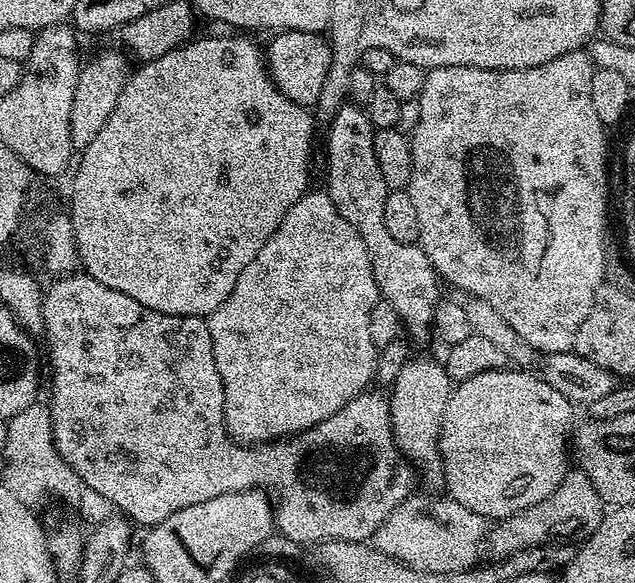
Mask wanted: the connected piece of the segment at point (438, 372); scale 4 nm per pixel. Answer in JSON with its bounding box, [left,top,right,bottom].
[389,357,453,485]

